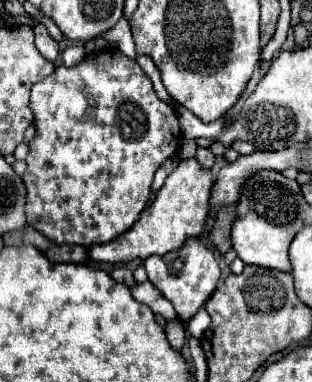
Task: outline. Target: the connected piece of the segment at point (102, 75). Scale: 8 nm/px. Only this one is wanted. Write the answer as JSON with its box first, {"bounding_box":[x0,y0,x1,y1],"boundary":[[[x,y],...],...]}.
{"bounding_box":[23,47,181,247],"boundary":[[[111,47],[109,51],[103,51],[101,55],[87,55],[75,67],[65,67],[65,65],[57,67],[53,75],[49,75],[43,81],[33,85],[33,89],[31,89],[31,107],[33,107],[33,113],[35,113],[37,137],[29,143],[31,153],[25,159],[27,161],[27,171],[23,175],[23,181],[27,185],[27,223],[31,227],[35,227],[37,231],[41,231],[43,235],[47,235],[53,243],[69,243],[69,245],[85,245],[85,247],[91,247],[95,243],[109,243],[111,239],[115,239],[121,233],[125,233],[133,225],[133,221],[145,209],[145,205],[149,201],[155,171],[159,169],[159,165],[165,159],[173,157],[177,153],[177,149],[179,149],[181,129],[179,129],[179,121],[177,121],[175,111],[167,103],[157,99],[151,79],[137,65],[137,61],[125,57],[115,47]]]}

